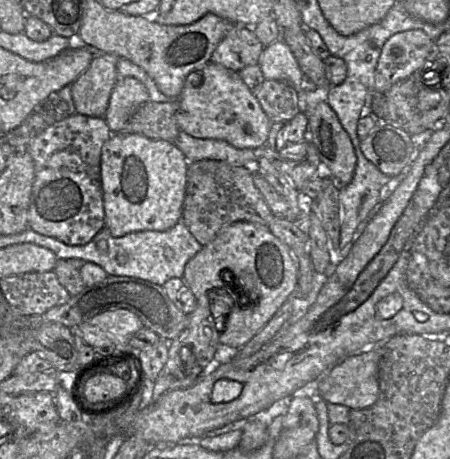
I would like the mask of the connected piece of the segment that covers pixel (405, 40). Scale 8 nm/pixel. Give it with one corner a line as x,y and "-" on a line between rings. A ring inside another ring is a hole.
421,29
392,35
384,43
374,71
374,91
386,92
393,84
409,78
426,62
434,41

